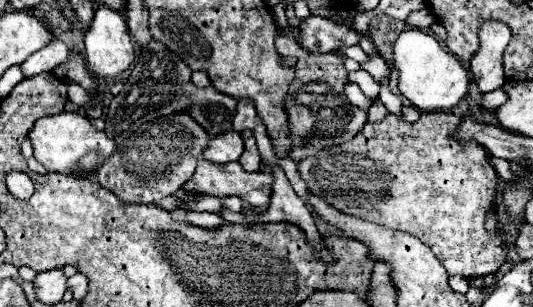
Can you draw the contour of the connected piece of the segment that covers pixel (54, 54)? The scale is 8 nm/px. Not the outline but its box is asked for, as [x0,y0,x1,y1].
[20,39,69,77]

